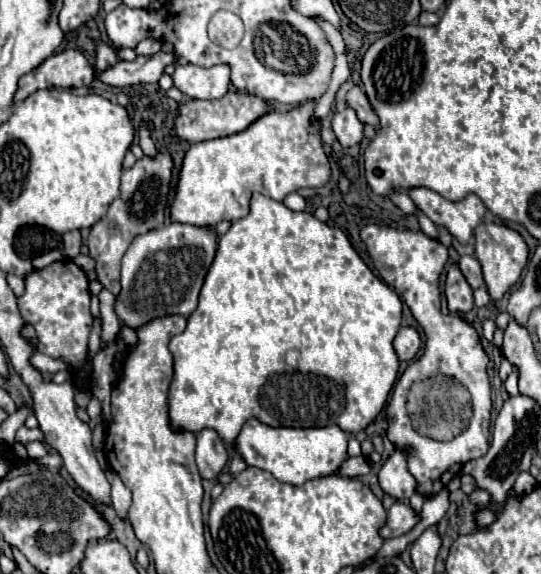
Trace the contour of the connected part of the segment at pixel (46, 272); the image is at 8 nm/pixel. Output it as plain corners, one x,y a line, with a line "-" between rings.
72,260
54,262
42,270
32,270
24,276
26,290
18,298
24,322
34,326
38,336
38,350
52,358
62,358
76,370
86,362
88,336
92,330
90,290
86,272

